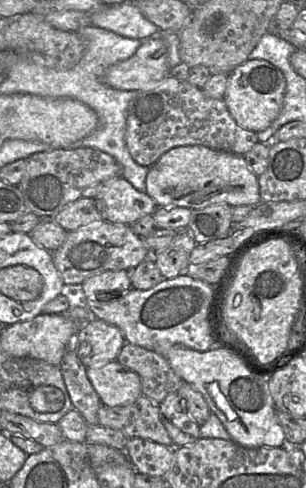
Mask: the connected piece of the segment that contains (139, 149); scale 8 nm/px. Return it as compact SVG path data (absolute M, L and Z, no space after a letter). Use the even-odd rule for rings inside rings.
M165 77L156 87L139 91L127 110L126 146L133 160L151 167L165 152L186 145L202 145L211 149L243 156L257 142L257 134L241 128L230 115L223 99L212 99L187 80Z

